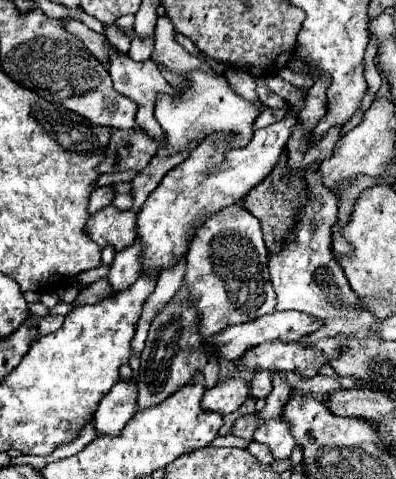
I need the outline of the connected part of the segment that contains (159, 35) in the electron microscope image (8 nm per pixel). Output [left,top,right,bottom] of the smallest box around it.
[152,16,210,76]

